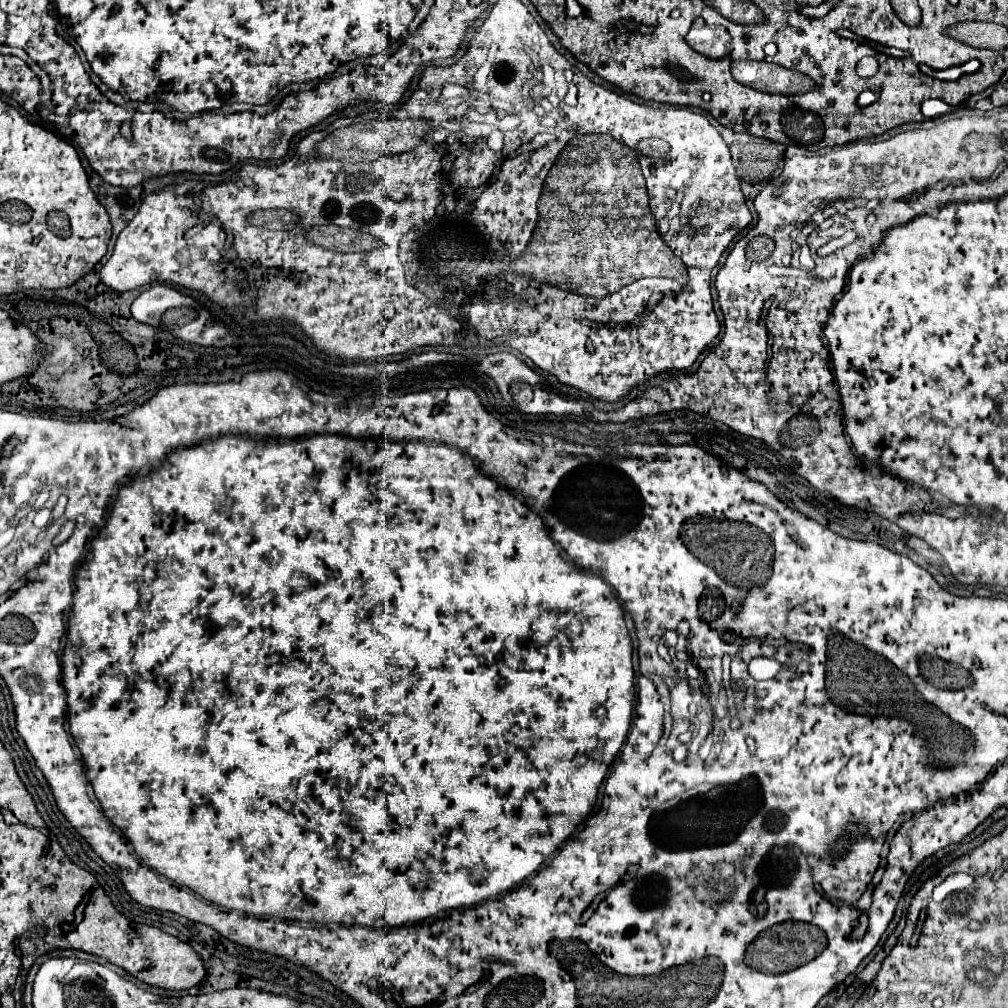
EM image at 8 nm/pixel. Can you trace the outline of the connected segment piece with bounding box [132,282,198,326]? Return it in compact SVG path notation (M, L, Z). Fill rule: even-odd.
M152 284L148 290L144 290L132 304L132 316L138 322L150 324L150 326L160 326L162 314L168 308L174 306L194 306L198 304L192 296L168 286L168 284Z

